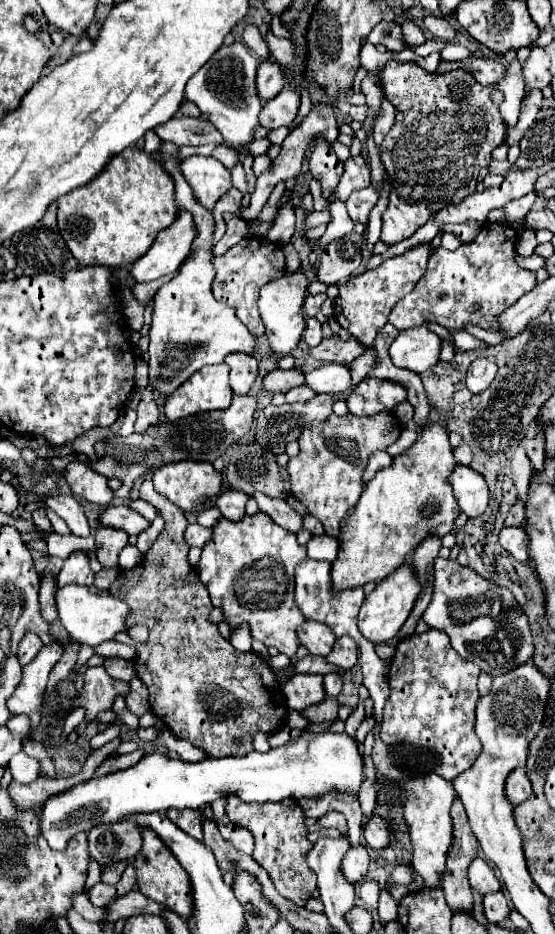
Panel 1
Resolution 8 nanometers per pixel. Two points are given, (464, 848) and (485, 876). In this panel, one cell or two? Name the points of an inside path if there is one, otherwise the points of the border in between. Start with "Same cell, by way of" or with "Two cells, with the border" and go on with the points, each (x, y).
Two cells, with the border (472, 889), (468, 878), (469, 865), (471, 865), (471, 863), (478, 856), (481, 855)

